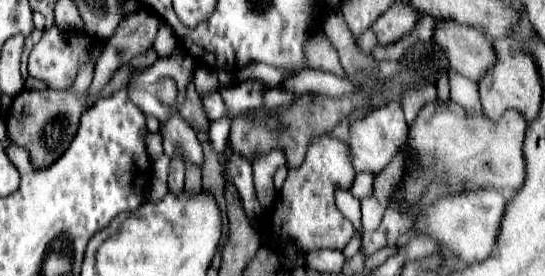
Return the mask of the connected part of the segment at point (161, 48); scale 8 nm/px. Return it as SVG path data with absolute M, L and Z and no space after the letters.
M162 22L162 24L160 24L160 30L158 30L158 36L156 36L156 40L154 40L154 50L156 50L156 54L158 54L160 58L170 56L170 54L174 52L176 44L178 44L176 34L172 32L172 28L170 28L168 24Z

